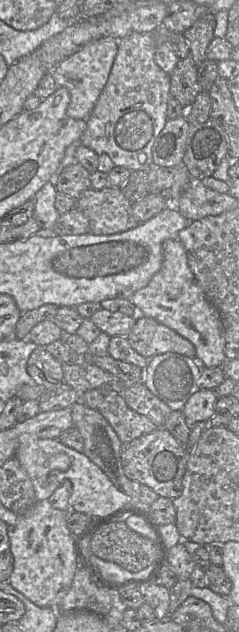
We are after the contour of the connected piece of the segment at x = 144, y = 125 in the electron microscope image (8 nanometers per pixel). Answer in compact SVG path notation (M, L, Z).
M131 33L118 41L118 52L109 78L91 114L81 143L96 154L107 154L116 167L128 170L150 170L153 146L163 130L170 98L170 75L155 62L155 33Z

